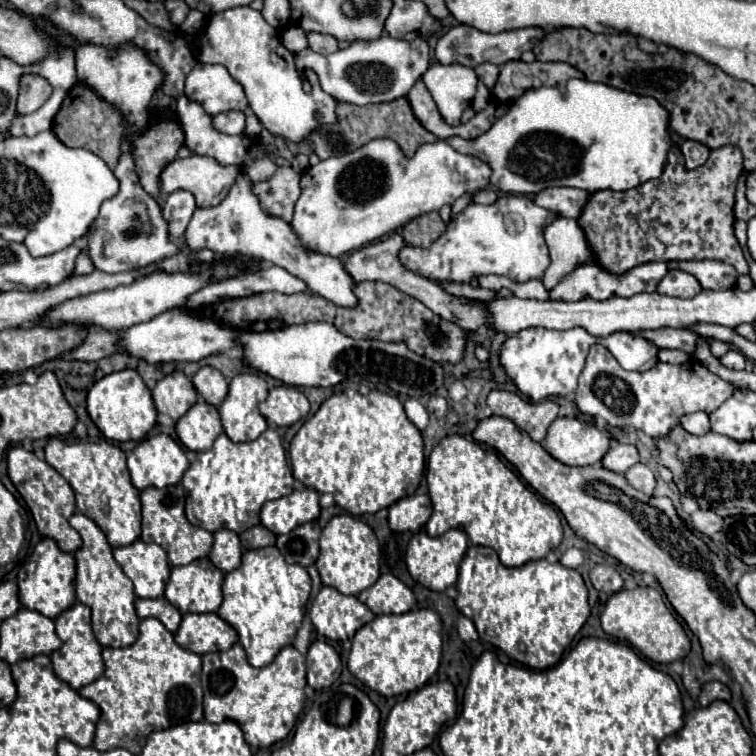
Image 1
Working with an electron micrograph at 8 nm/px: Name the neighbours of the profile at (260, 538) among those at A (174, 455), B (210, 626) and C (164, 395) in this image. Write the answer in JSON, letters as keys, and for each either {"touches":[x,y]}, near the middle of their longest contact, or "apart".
{"A":"apart","B":"apart","C":"apart"}

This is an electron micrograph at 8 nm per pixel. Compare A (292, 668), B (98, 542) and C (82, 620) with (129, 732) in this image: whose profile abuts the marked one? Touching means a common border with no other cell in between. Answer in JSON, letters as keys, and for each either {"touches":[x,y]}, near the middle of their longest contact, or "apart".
{"A":{"touches":[201,687]},"B":{"touches":[130,644]},"C":{"touches":[101,673]}}

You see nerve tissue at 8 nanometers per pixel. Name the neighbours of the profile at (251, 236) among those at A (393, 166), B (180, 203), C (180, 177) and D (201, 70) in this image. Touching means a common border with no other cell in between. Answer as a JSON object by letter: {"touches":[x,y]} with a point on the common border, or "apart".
{"A":{"touches":[310,248]},"B":{"touches":[189,223]},"C":{"touches":[224,198]},"D":"apart"}

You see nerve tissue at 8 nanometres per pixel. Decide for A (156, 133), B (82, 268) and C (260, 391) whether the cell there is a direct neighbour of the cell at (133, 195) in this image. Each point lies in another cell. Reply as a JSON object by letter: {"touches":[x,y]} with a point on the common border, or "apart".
{"A":{"touches":[138,176]},"B":{"touches":[89,256]},"C":"apart"}

